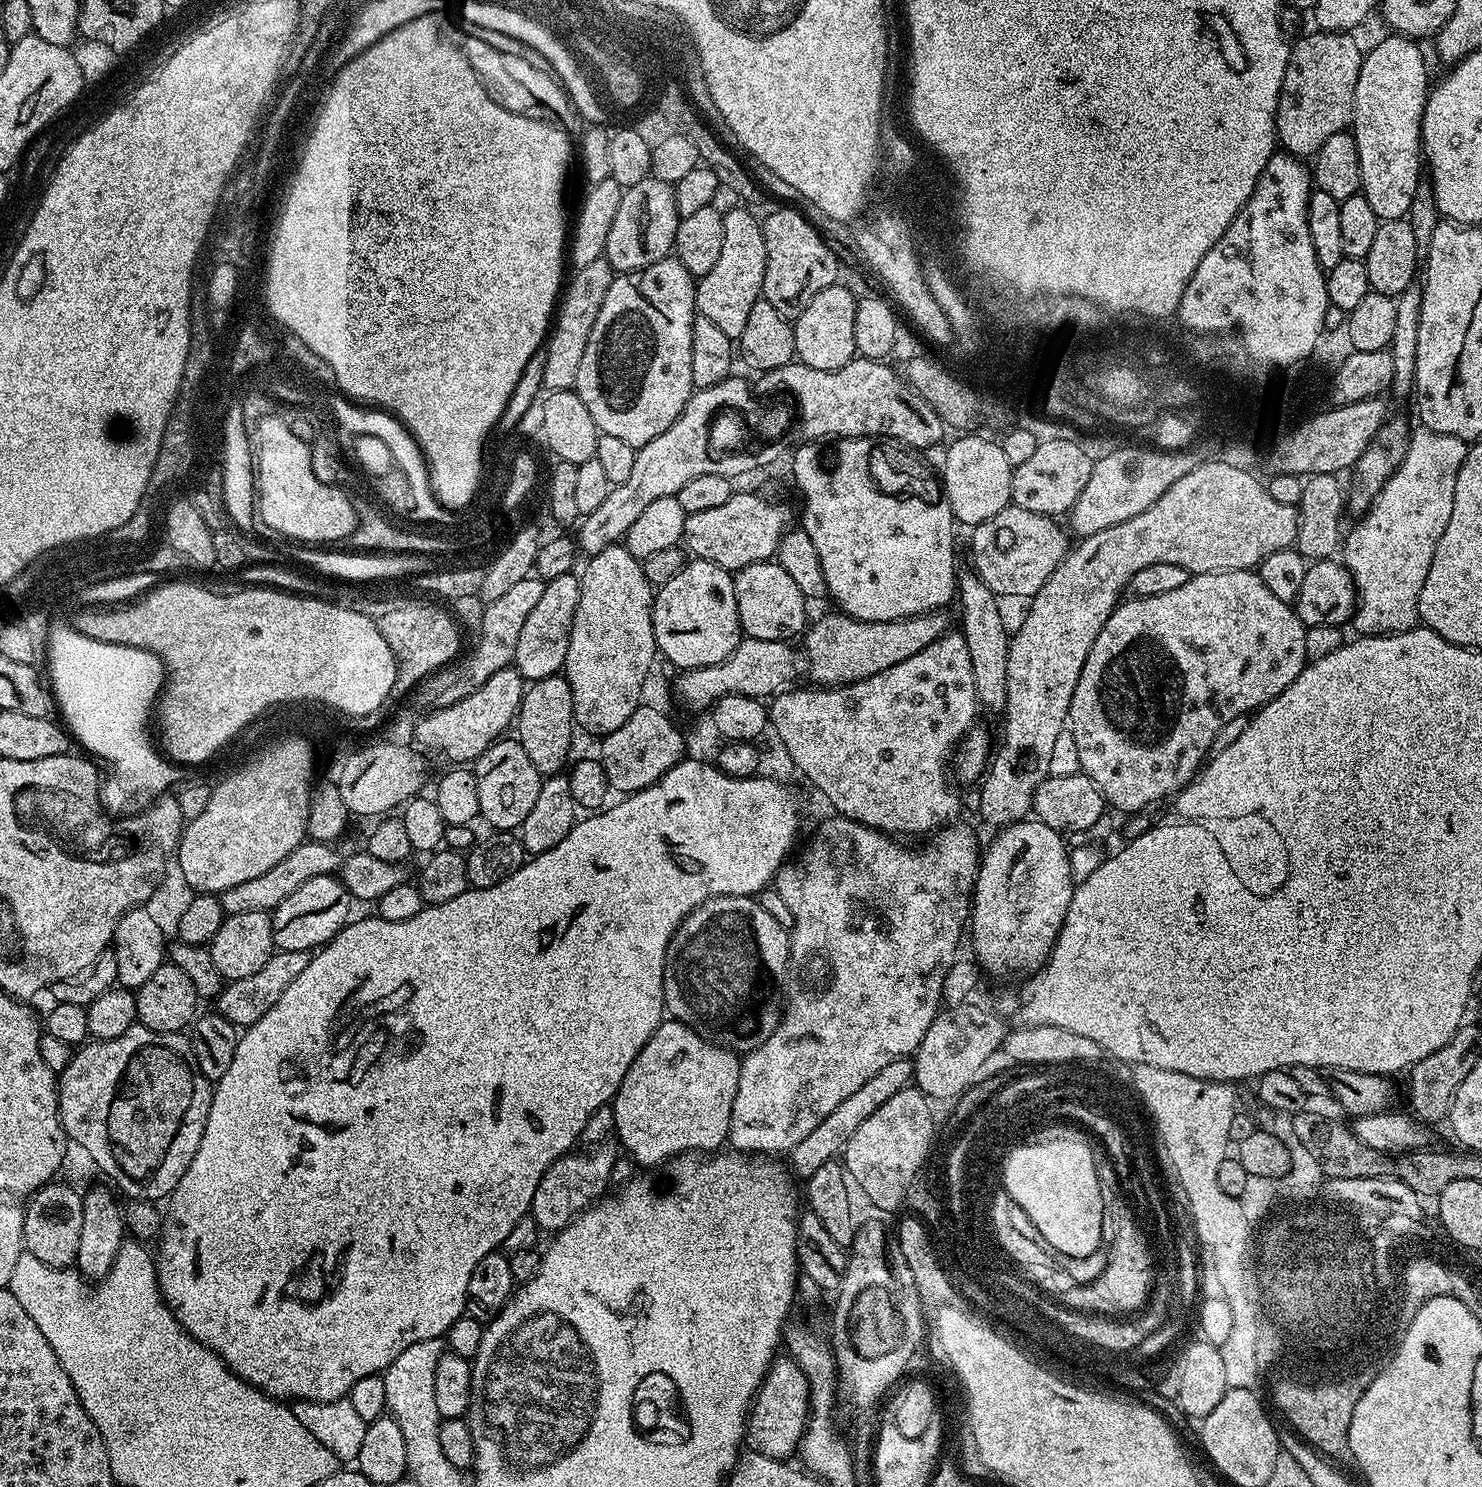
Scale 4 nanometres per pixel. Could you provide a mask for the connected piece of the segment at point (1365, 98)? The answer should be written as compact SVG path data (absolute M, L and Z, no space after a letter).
M1388 34L1372 49L1363 53L1358 82L1354 90L1354 106L1350 131L1356 138L1358 146L1358 166L1362 170L1360 192L1370 202L1374 214L1380 220L1405 219L1414 202L1414 194L1422 182L1422 122L1424 107L1428 101L1430 83L1428 84L1428 64L1424 61L1424 52L1415 39L1399 34Z

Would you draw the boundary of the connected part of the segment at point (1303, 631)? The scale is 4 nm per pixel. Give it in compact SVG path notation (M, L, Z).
M1239 568L1238 570L1226 570L1225 572L1197 572L1189 575L1188 580L1182 586L1178 586L1175 590L1169 590L1167 594L1158 594L1157 596L1138 596L1128 598L1123 602L1117 603L1116 609L1110 614L1110 618L1106 618L1106 626L1102 626L1102 630L1098 634L1098 638L1094 638L1094 646L1090 650L1090 654L1086 658L1086 662L1082 666L1082 674L1078 678L1078 686L1074 686L1074 694L1070 702L1070 710L1068 711L1068 724L1070 732L1072 728L1072 744L1076 747L1076 756L1080 759L1079 771L1084 773L1094 782L1094 786L1098 788L1104 796L1105 805L1117 808L1123 814L1140 814L1151 804L1156 804L1159 800L1164 800L1167 796L1175 797L1177 793L1188 787L1196 778L1196 773L1200 771L1202 765L1209 759L1212 752L1212 743L1218 734L1218 730L1222 730L1222 726L1226 726L1226 722L1230 722L1230 718L1238 718L1239 716L1248 716L1255 713L1257 710L1264 707L1271 700L1276 700L1278 694L1282 694L1282 690L1286 690L1286 686L1290 686L1298 678L1298 674L1302 674L1304 665L1309 663L1310 655L1308 656L1308 636L1309 629L1305 628L1304 624L1296 617L1296 610L1292 604L1282 602L1282 598L1276 597L1269 588L1266 582L1262 582L1259 571Z

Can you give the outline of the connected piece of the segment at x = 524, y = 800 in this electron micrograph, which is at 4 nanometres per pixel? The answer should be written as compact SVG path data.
M501 738L491 744L474 761L474 771L478 782L479 819L485 820L492 830L519 829L522 818L526 818L526 814L530 814L534 807L534 802L538 802L542 783L540 771L536 769L534 762L530 762L519 740Z

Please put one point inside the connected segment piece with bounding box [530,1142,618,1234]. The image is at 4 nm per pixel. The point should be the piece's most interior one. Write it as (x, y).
(574, 1182)

